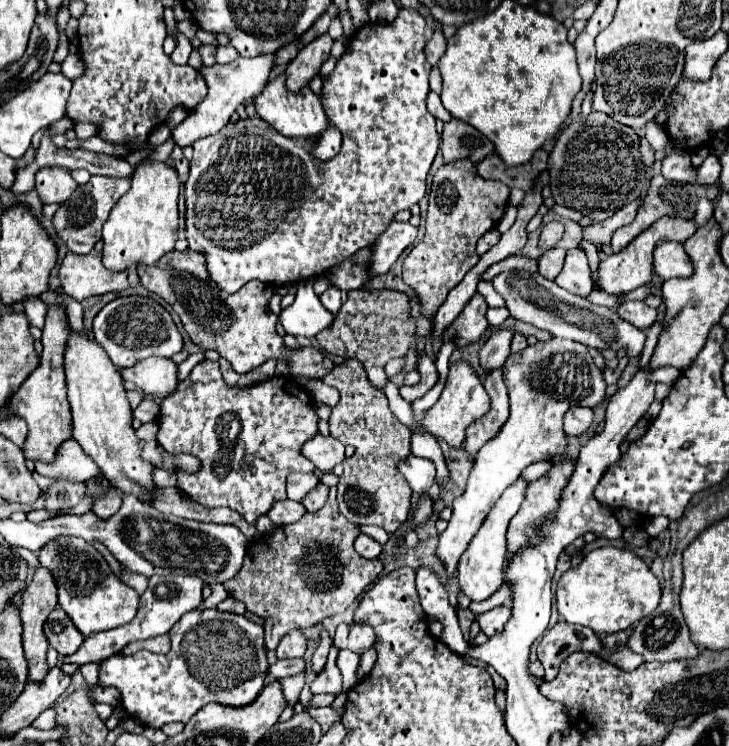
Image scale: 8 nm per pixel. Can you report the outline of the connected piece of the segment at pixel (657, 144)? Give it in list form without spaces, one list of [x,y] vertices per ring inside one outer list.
[[[652,119],[652,121],[646,123],[646,139],[650,141],[650,145],[652,145],[654,151],[664,151],[666,141],[668,141],[668,135],[666,135],[666,131],[656,123],[656,119]]]

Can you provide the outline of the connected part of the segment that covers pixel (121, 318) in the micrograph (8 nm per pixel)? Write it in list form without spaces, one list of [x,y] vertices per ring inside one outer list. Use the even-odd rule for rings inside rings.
[[[128,295],[116,297],[114,301],[106,303],[100,313],[94,317],[94,339],[104,347],[110,361],[124,369],[132,367],[138,361],[158,355],[158,357],[172,357],[174,353],[182,351],[182,337],[170,317],[170,313],[152,297]]]

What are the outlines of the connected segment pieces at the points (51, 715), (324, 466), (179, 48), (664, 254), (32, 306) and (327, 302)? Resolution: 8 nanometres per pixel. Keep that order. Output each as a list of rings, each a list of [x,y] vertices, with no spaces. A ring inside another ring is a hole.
[[[53,708],[42,712],[32,723],[33,727],[41,730],[50,730],[56,725],[56,712]]]
[[[314,435],[302,447],[302,455],[310,459],[322,473],[330,473],[334,465],[344,461],[344,445],[332,435]]]
[[[174,35],[174,39],[176,39],[178,45],[176,45],[174,53],[172,53],[172,61],[174,61],[176,65],[186,65],[193,47],[184,35]]]
[[[662,243],[654,251],[654,271],[666,281],[672,277],[688,277],[692,275],[694,267],[688,259],[682,243]]]
[[[36,297],[36,299],[26,299],[22,305],[24,305],[24,313],[30,319],[30,325],[36,325],[38,329],[42,329],[44,327],[44,319],[46,319],[44,301],[40,297]]]
[[[330,287],[328,291],[324,291],[324,293],[320,295],[320,301],[322,301],[322,305],[324,305],[328,311],[338,313],[338,309],[340,309],[340,305],[342,305],[342,301],[340,301],[340,289]]]

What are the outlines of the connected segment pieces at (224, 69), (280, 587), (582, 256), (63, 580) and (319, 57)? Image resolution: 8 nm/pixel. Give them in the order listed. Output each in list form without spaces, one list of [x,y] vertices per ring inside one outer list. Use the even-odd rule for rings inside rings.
[[[276,53],[272,55],[256,55],[254,59],[244,59],[238,57],[236,61],[228,63],[228,65],[212,65],[212,67],[204,67],[202,75],[208,83],[208,95],[206,99],[194,107],[194,111],[172,131],[172,137],[176,141],[176,145],[186,147],[192,145],[196,139],[206,137],[206,135],[214,135],[218,133],[228,121],[230,115],[236,111],[238,105],[242,105],[248,99],[254,99],[256,95],[260,95],[260,91],[264,89],[264,85],[268,83],[270,71],[274,67],[276,61]]]
[[[330,487],[328,501],[320,511],[306,513],[300,521],[278,527],[274,535],[262,535],[260,539],[250,543],[240,573],[228,583],[224,583],[224,587],[232,597],[242,601],[248,611],[264,619],[268,649],[274,649],[280,643],[280,639],[292,629],[306,629],[320,623],[324,617],[346,611],[358,599],[358,595],[372,581],[376,581],[376,577],[382,573],[382,563],[378,559],[364,559],[356,553],[354,539],[358,535],[358,527],[352,525],[344,515],[340,515],[336,503],[336,487]]]
[[[572,249],[566,253],[566,261],[560,275],[556,277],[556,283],[564,287],[566,291],[580,297],[588,297],[592,293],[590,267],[588,267],[588,259],[584,251]]]
[[[66,539],[58,543],[48,543],[46,547],[42,547],[38,561],[56,575],[58,605],[70,615],[70,619],[74,621],[74,625],[80,629],[82,635],[88,637],[98,631],[120,627],[136,615],[140,601],[136,589],[122,583],[112,573],[102,553],[96,551],[92,545],[88,545],[84,539]]]
[[[328,33],[316,37],[306,47],[302,47],[302,51],[290,61],[286,69],[286,85],[290,87],[290,91],[300,91],[300,87],[308,85],[308,81],[320,71],[322,63],[330,57],[330,47],[332,39]]]

